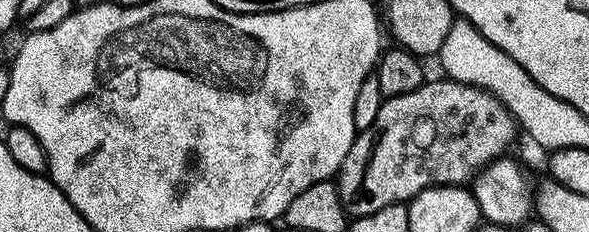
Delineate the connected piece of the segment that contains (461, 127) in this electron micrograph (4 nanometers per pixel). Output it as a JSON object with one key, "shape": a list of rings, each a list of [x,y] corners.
{"shape":[[[447,77],[439,78],[433,83],[432,80],[425,81],[410,93],[385,99],[378,109],[378,117],[374,117],[374,125],[357,134],[338,172],[342,205],[349,216],[378,213],[378,209],[386,209],[386,205],[395,203],[407,204],[409,199],[431,186],[459,187],[471,184],[483,167],[511,152],[508,150],[516,139],[516,131],[518,135],[515,117],[489,91],[468,83],[456,83]]]}

